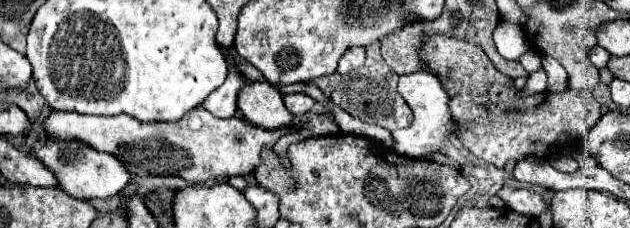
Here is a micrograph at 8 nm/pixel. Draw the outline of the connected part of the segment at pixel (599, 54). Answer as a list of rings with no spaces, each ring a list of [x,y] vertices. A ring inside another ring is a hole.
[[[594,47],[592,51],[590,51],[590,59],[592,59],[592,63],[598,67],[598,69],[602,69],[602,67],[606,67],[606,63],[608,63],[608,59],[610,59],[610,53],[606,51],[606,49],[602,49],[602,47]]]

